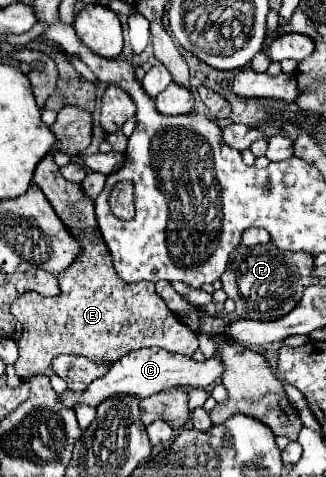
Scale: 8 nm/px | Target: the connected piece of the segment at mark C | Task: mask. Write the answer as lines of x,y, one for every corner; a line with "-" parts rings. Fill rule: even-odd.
141,348
135,352
125,354
123,358
119,358
105,376
93,380
87,390
83,392
73,392
73,390
65,390
59,400
63,406
67,408
75,408
79,404
87,404
91,408
97,408
103,400
107,400
109,396
121,396
121,394
131,394
137,398
147,398
151,394
169,390
169,388
177,388
177,386
189,386
189,388
207,388
209,384
213,384
223,372
223,364
219,358
209,358
205,362
195,362
189,356
181,356
175,352
167,352
163,348

